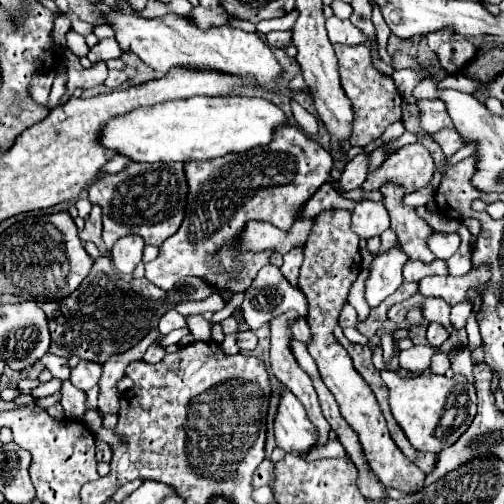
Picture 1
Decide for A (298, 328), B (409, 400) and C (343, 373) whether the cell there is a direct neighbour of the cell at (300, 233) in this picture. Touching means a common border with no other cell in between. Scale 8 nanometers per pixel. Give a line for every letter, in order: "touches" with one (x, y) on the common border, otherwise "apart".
A: apart
B: apart
C: touches (309, 231)

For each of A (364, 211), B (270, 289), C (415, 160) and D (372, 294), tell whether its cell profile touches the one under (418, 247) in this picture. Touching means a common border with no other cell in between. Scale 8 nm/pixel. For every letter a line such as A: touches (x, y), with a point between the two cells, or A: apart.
A: touches (388, 214)
B: apart
C: touches (396, 183)
D: touches (405, 252)

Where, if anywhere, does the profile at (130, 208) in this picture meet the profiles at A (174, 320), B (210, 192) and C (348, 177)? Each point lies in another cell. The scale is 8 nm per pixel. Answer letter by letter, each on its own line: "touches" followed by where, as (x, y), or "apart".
A: apart
B: touches (184, 208)
C: apart

